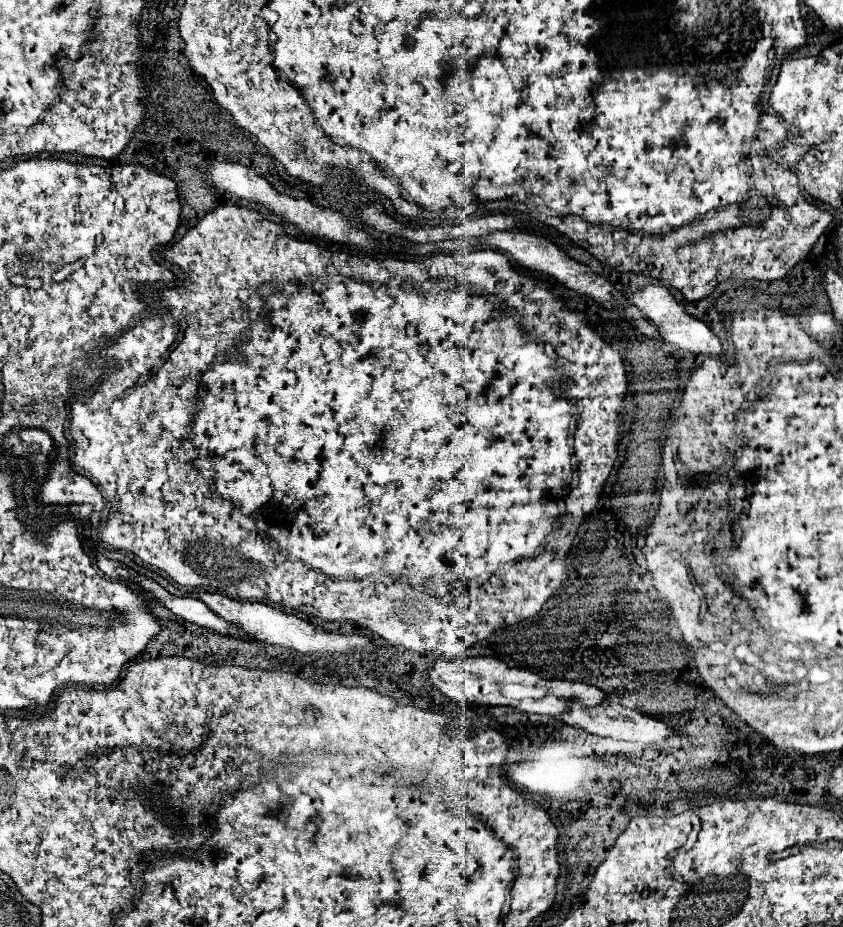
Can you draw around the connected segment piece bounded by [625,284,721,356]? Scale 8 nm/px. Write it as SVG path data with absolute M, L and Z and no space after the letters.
M645 284L643 288L633 288L633 290L627 290L625 296L629 298L631 304L635 304L641 314L657 326L659 330L659 336L661 340L673 344L675 348L679 350L689 350L693 354L707 354L707 356L717 356L721 354L721 342L719 338L697 318L689 316L683 306L671 296L671 292L665 288L665 286L659 286L659 284Z

